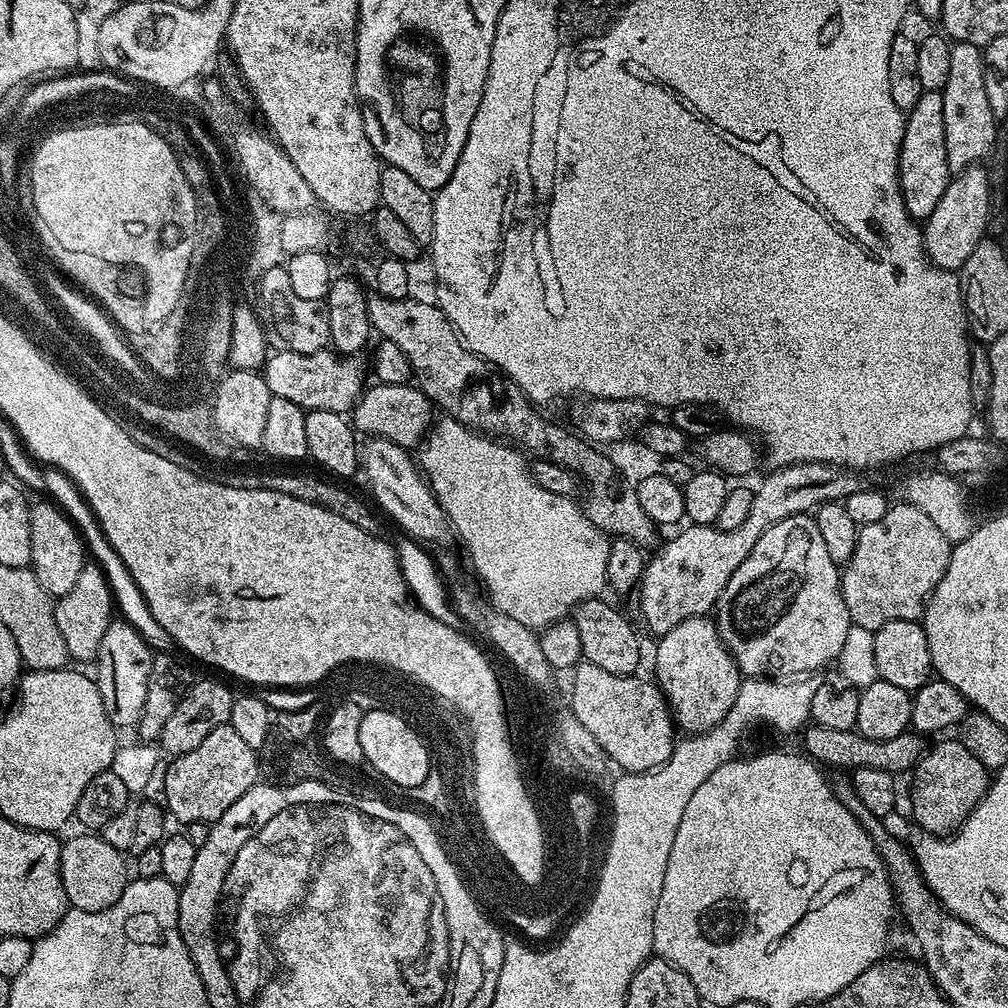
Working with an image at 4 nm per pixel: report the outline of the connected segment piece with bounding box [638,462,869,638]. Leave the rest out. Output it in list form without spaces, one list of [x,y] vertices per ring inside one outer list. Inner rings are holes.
[[[806,462],[805,464],[791,464],[785,468],[778,468],[769,471],[769,476],[761,482],[760,485],[755,485],[752,493],[752,505],[750,506],[750,515],[746,517],[742,522],[742,526],[736,527],[734,530],[722,530],[711,524],[692,524],[687,526],[688,528],[681,527],[673,540],[668,540],[664,545],[661,543],[659,547],[655,549],[656,553],[651,553],[650,559],[644,565],[644,573],[640,576],[640,582],[638,585],[638,593],[640,592],[640,616],[644,619],[644,624],[653,632],[656,638],[665,636],[670,630],[674,630],[674,626],[678,626],[678,622],[686,622],[686,618],[694,618],[695,616],[708,616],[709,613],[715,609],[716,603],[720,600],[722,590],[726,586],[726,582],[730,582],[730,574],[734,574],[734,570],[738,570],[738,566],[742,566],[742,562],[746,562],[746,554],[750,554],[750,550],[754,550],[754,545],[758,542],[758,538],[762,538],[762,534],[766,534],[766,530],[770,530],[770,526],[774,526],[778,522],[782,522],[782,518],[790,518],[791,516],[803,516],[811,513],[813,510],[820,507],[821,504],[835,504],[842,502],[850,494],[858,494],[865,491],[869,487],[868,480],[863,471],[853,470],[845,468],[839,464],[823,464],[822,462]]]

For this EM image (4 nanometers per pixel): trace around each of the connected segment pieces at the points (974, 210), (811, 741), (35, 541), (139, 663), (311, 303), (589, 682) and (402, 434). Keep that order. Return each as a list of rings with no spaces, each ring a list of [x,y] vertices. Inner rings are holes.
[[[984,166],[965,168],[955,173],[946,186],[946,194],[938,198],[938,206],[923,221],[924,254],[931,263],[940,268],[959,270],[970,258],[974,247],[978,246],[976,240],[983,239],[984,216],[986,210],[991,209],[993,188],[989,183],[989,169]]]
[[[812,724],[805,727],[802,732],[804,736],[803,751],[817,765],[829,764],[836,770],[851,770],[854,768],[873,768],[874,770],[886,770],[893,774],[911,773],[920,761],[926,744],[923,744],[921,733],[914,731],[903,732],[889,740],[875,740],[866,738],[862,733],[855,730],[830,730],[821,724]]]
[[[51,502],[33,503],[30,508],[30,550],[32,551],[32,573],[42,582],[42,590],[46,590],[49,596],[59,598],[70,594],[74,582],[78,582],[78,574],[82,574],[86,563],[86,549],[76,527],[68,520],[68,516],[60,508]]]
[[[123,618],[113,619],[94,661],[94,679],[102,694],[102,706],[106,706],[106,714],[118,730],[135,729],[139,725],[142,706],[146,706],[146,682],[153,655],[133,624],[127,624]]]
[[[279,266],[274,269],[266,270],[259,275],[255,281],[256,285],[256,304],[254,311],[260,319],[260,325],[264,327],[264,337],[268,339],[269,349],[277,352],[293,352],[294,354],[314,354],[323,352],[330,344],[330,322],[325,305],[318,300],[301,298],[292,287],[290,287],[290,274],[287,267]]]
[[[585,660],[575,665],[573,672],[575,674],[570,707],[582,726],[598,739],[598,744],[602,746],[611,763],[617,763],[624,772],[648,772],[650,769],[660,768],[669,760],[676,745],[676,737],[674,738],[676,723],[658,684],[635,675],[607,673],[602,667]]]
[[[373,383],[365,387],[350,413],[350,423],[357,433],[372,438],[389,440],[409,450],[415,449],[427,437],[434,423],[434,404],[419,387],[411,383],[390,386]],[[417,443],[417,444],[416,444]],[[416,444],[416,445],[415,445]]]

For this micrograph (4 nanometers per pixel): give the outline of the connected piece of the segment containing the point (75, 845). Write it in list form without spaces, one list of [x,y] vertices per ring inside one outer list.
[[[98,834],[80,835],[84,836],[72,836],[60,845],[62,886],[66,890],[66,898],[71,907],[87,912],[101,912],[114,906],[114,902],[122,898],[126,886],[130,883],[130,864],[124,861],[125,853],[110,846],[110,842],[106,842]]]

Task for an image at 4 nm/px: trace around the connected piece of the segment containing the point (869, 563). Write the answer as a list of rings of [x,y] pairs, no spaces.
[[[907,502],[899,503],[893,503],[878,522],[870,522],[870,526],[860,528],[854,554],[840,573],[840,593],[846,602],[849,621],[873,633],[895,619],[919,621],[923,617],[928,598],[938,586],[953,550],[942,530],[938,530],[922,510]]]

